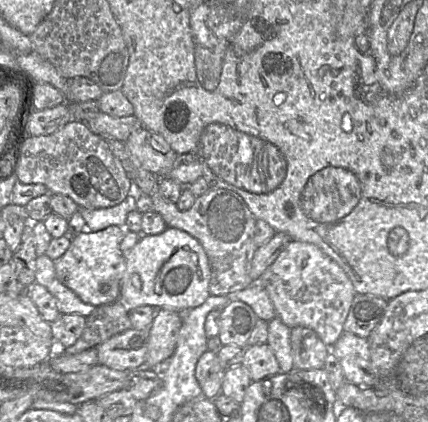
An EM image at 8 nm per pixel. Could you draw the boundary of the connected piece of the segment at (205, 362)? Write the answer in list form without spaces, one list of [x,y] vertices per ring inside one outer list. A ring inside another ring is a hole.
[[[206,351],[200,356],[195,368],[195,377],[204,397],[213,400],[222,393],[221,388],[225,371],[217,352]]]

